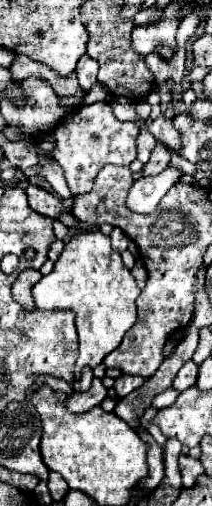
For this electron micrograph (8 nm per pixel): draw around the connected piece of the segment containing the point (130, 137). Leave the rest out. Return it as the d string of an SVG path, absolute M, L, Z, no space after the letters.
M96 102L92 106L80 108L64 116L52 132L56 138L56 148L52 152L52 158L62 166L72 194L90 192L92 180L104 164L128 166L130 162L134 162L138 132L140 132L140 126L136 122L120 122L112 114L112 106L108 102Z

